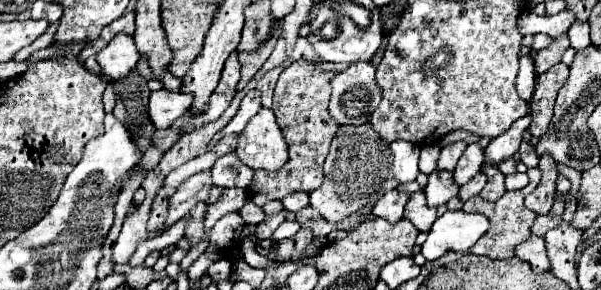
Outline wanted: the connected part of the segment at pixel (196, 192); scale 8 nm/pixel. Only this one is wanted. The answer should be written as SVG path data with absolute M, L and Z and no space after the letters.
M200 172L200 174L194 174L192 178L188 178L188 180L170 196L168 216L166 216L164 230L170 228L172 224L176 224L188 210L192 210L192 208L196 206L196 202L208 200L208 190L210 190L210 186L212 186L210 172Z

